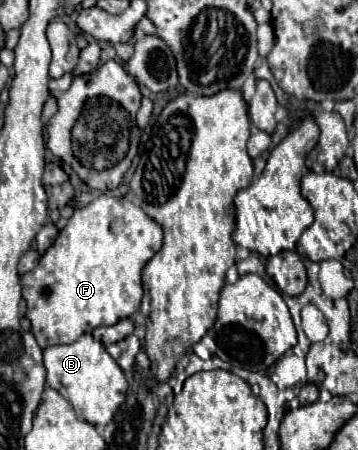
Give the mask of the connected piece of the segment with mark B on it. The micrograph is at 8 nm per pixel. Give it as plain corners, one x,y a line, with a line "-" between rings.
90,334
80,336
74,344
48,346
44,350
44,366
48,372
46,384
58,390
72,404
74,412
88,424
106,426
114,418
120,404
126,400
128,382
122,368

